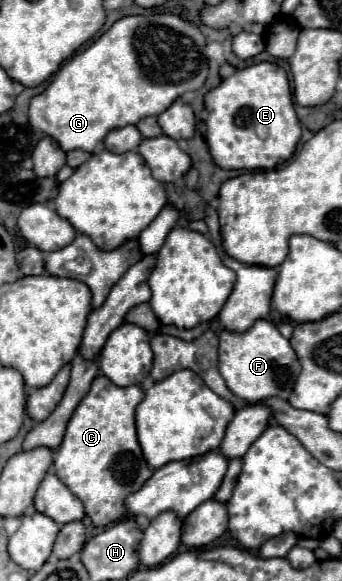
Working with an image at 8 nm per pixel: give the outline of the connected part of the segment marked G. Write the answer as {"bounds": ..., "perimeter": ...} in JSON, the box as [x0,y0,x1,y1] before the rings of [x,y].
{"bounds":[28,16,208,152],"perimeter":[[[124,16],[114,22],[114,26],[104,32],[96,42],[92,42],[86,50],[70,58],[54,74],[48,88],[30,100],[28,122],[36,132],[52,136],[64,152],[94,152],[94,148],[104,140],[110,130],[136,124],[140,118],[146,116],[158,116],[184,92],[198,90],[208,76],[208,64],[202,54],[204,46],[206,38],[202,36],[202,32],[180,16]]]}

